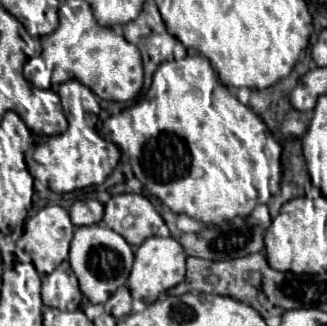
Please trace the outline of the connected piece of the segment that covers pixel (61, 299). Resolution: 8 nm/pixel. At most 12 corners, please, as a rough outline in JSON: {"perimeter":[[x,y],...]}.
{"perimeter":[[69,262],[43,278],[41,298],[77,310],[83,294]]}

